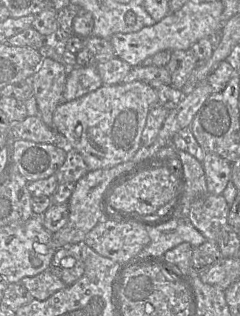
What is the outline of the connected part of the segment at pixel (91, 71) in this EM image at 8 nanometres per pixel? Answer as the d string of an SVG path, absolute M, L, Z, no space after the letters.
M96 64L86 67L74 67L66 78L63 101L72 101L89 94L103 86Z

